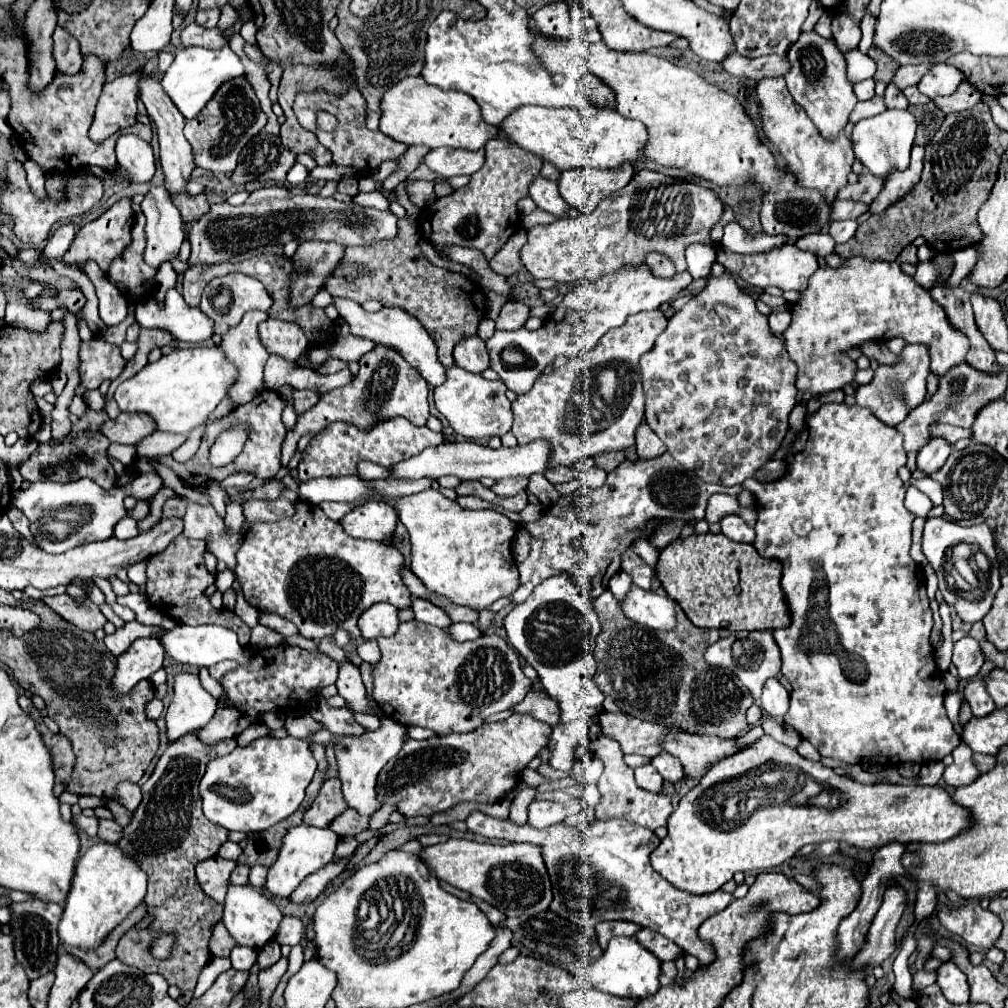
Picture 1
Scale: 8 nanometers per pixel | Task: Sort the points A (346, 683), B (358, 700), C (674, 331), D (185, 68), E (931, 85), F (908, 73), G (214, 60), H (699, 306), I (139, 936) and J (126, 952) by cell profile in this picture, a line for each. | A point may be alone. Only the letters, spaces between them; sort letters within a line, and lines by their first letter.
A B
C H
D G
E
F
I J

